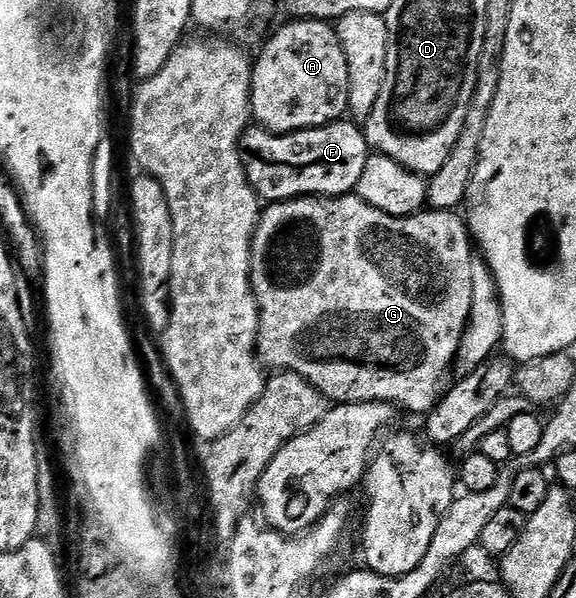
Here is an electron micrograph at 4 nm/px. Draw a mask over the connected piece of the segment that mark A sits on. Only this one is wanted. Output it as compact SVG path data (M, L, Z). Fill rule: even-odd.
M319 19L291 20L285 23L286 25L280 28L267 41L258 57L255 56L251 79L251 114L253 120L259 126L262 126L267 129L267 131L277 135L285 135L287 133L294 133L304 129L313 129L315 127L324 127L325 125L335 123L347 114L349 103L349 67L337 30L329 22L320 21Z

